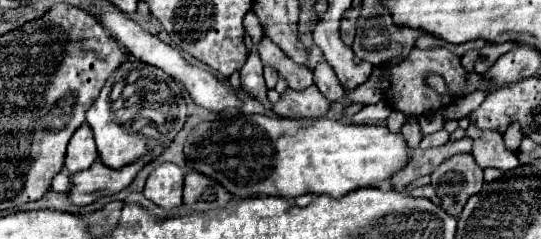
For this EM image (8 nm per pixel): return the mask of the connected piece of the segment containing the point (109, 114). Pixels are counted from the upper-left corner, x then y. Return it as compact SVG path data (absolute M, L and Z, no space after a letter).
M106 85L100 91L98 99L92 103L92 107L86 113L86 121L94 131L94 139L96 139L96 147L100 153L100 159L108 165L108 167L120 167L126 165L128 161L136 161L136 157L142 157L144 153L150 153L154 147L166 145L168 141L172 141L176 137L176 133L184 127L186 121L186 111L184 111L184 103L182 99L178 103L168 103L168 113L162 113L162 121L160 115L156 117L138 117L132 123L118 123L114 121L114 109L112 109L112 99L106 99Z

